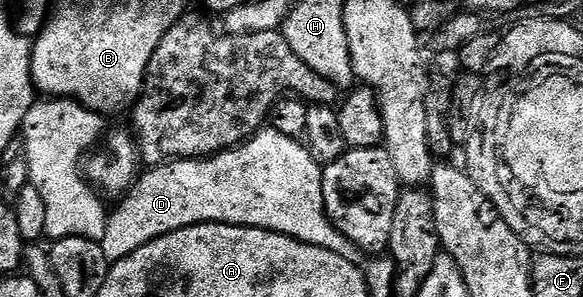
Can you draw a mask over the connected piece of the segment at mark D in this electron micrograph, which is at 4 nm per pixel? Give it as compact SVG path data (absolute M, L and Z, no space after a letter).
M264 129L257 134L251 136L245 143L239 144L237 147L232 147L229 151L221 151L217 155L212 155L206 159L176 159L169 163L152 166L150 169L144 170L136 179L131 187L131 190L126 195L118 200L119 208L110 212L107 220L107 228L105 229L105 237L102 239L102 245L105 249L105 257L108 264L116 263L119 259L129 257L137 249L141 249L149 241L153 241L162 235L173 233L177 229L185 229L192 227L198 223L228 223L234 227L260 227L266 231L276 231L282 235L288 235L294 239L299 239L303 243L308 243L314 247L324 247L333 253L337 253L341 257L345 257L351 263L359 263L361 259L361 252L359 247L353 241L346 239L336 227L331 223L331 218L327 215L327 210L323 204L323 167L320 160L316 159L311 154L310 150L300 140L290 139L285 137L281 132L274 129Z

